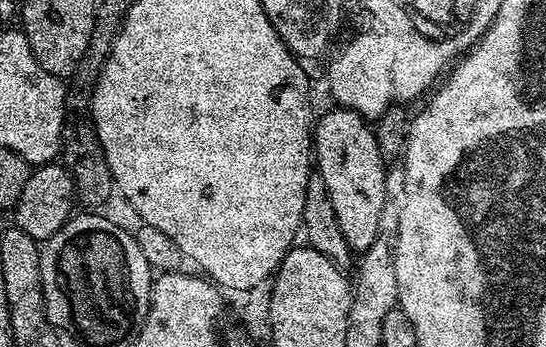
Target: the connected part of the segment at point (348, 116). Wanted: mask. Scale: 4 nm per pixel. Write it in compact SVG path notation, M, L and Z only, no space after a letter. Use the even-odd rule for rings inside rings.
M333 107L322 118L317 118L312 129L312 157L316 162L317 176L324 179L328 187L328 199L332 199L332 211L336 211L336 223L340 223L340 232L355 254L361 255L376 239L380 231L380 211L384 211L384 183L388 172L387 162L380 155L376 135L371 122L360 116L354 109Z

